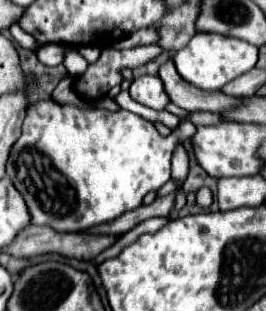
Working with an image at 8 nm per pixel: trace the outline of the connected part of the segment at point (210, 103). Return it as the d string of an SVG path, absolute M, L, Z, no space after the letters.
M171 58L159 68L159 78L165 84L165 92L167 92L169 100L187 112L195 112L195 110L221 112L243 100L243 98L227 96L223 92L205 92L205 90L185 82L179 76L179 72L175 70L175 64Z

